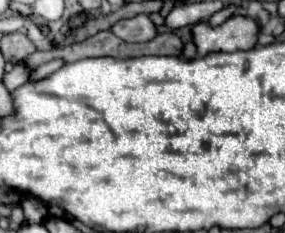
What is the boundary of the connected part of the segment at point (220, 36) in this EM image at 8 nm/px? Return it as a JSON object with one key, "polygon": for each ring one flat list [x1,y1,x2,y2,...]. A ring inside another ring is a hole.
{"polygon":[[234,16,228,18,224,24,210,28,208,24,196,24,192,28,194,42,198,46,198,56,210,52,236,52,236,50,250,50,256,44,258,24,254,18]]}

